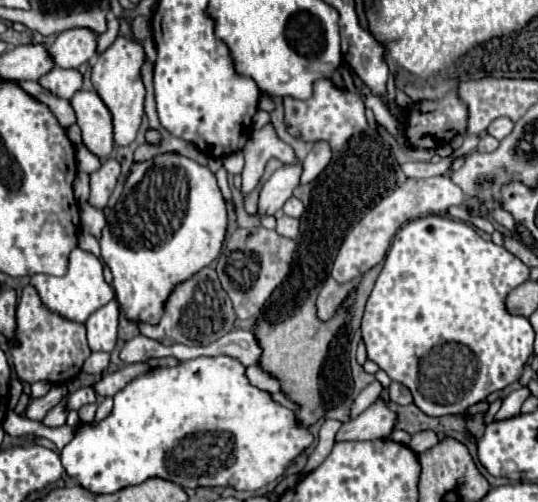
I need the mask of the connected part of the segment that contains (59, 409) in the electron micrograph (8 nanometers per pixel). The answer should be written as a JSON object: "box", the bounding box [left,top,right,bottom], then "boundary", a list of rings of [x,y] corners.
{"box":[43,398,67,426],"boundary":[[[63,398],[59,404],[55,404],[47,412],[47,416],[43,418],[43,424],[45,426],[61,426],[61,424],[65,424],[65,418],[67,418],[67,400]]]}

